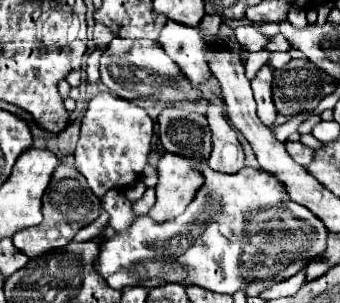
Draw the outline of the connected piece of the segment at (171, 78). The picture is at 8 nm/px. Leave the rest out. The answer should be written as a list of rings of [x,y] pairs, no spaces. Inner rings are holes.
[[[115,37],[101,57],[101,81],[109,91],[127,101],[149,97],[153,101],[165,103],[175,101],[195,103],[201,101],[203,97],[203,93],[189,83],[189,79],[181,73],[181,69],[157,41],[131,41]]]

